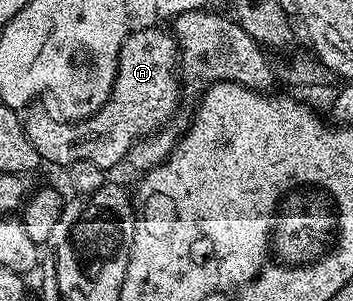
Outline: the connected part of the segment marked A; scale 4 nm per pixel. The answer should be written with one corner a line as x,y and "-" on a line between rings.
149,25
153,26
134,29
121,45
113,94
99,112
90,118
76,120
52,118
33,109
24,115
25,135
31,144
35,144
35,152
39,152
42,163
68,168
77,161
90,161
101,170
112,171
112,166
120,162
122,165
128,159
129,150
137,139
154,134
172,119
169,117
176,112
183,89
179,81
177,41
168,29
160,30
157,27
160,25

